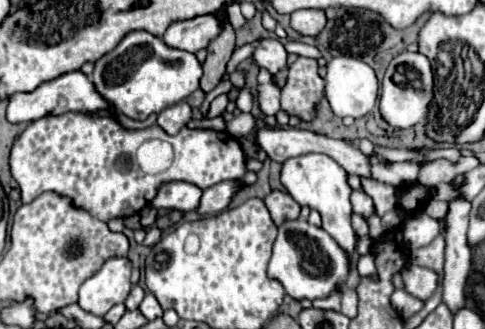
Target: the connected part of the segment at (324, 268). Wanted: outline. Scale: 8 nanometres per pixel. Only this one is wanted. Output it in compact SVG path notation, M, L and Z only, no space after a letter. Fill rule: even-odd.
M306 219L286 221L278 227L278 237L274 241L272 259L268 265L268 277L282 283L286 295L296 301L302 299L326 299L332 291L342 289L350 273L348 255L322 231L322 227L310 225Z

